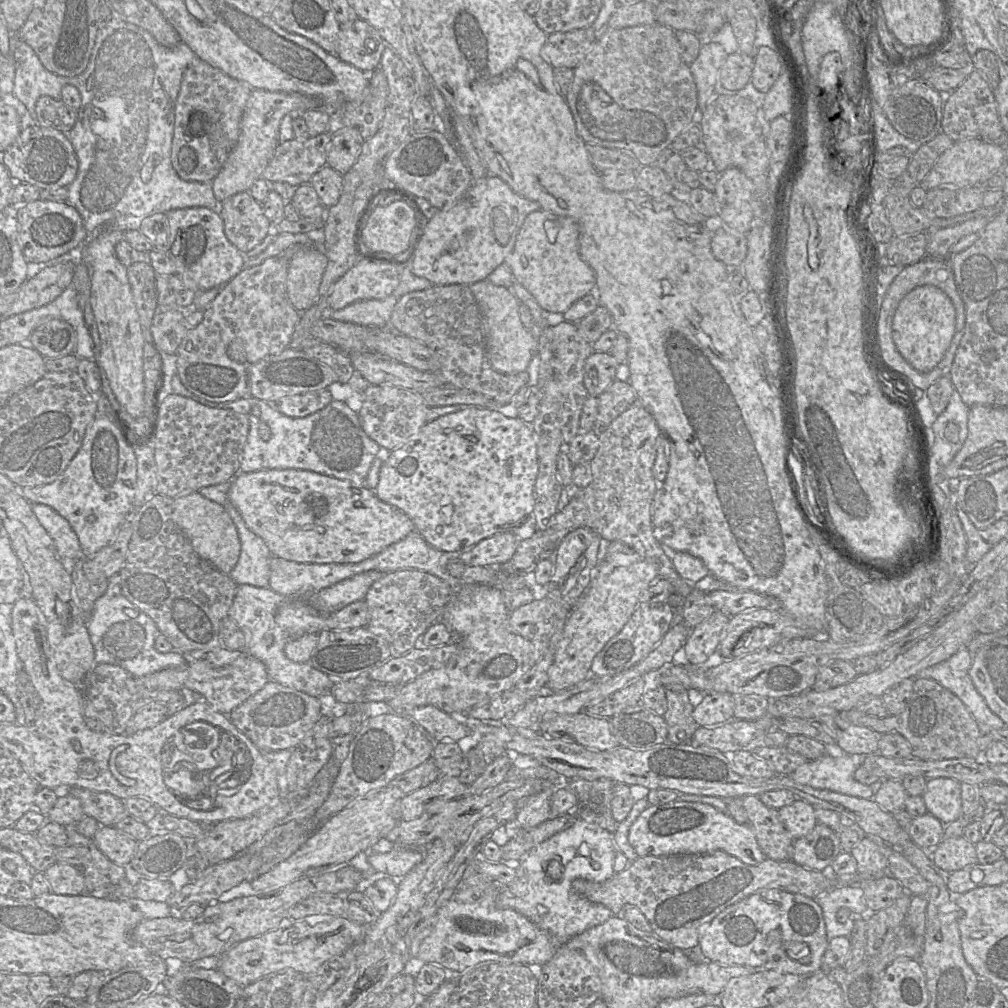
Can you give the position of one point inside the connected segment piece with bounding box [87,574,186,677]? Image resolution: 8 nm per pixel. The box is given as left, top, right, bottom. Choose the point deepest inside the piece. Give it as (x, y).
(118, 639)

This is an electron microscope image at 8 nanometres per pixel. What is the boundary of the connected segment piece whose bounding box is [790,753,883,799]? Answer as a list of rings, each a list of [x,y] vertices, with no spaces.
[[[844,753],[839,756],[825,754],[799,766],[790,774],[790,777],[797,783],[815,789],[872,799],[883,781],[878,781],[870,786],[856,781],[854,773],[859,766],[854,763],[850,754]]]

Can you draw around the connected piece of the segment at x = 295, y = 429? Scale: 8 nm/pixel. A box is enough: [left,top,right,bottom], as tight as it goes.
[171,374,380,487]

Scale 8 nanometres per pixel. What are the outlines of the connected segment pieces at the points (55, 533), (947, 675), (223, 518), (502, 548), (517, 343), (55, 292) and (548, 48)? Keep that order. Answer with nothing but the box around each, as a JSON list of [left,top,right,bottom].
[[31,503,84,560],[917,646,1006,729],[173,492,240,575],[459,532,519,566],[470,279,538,374],[3,262,76,317],[543,27,597,69]]

